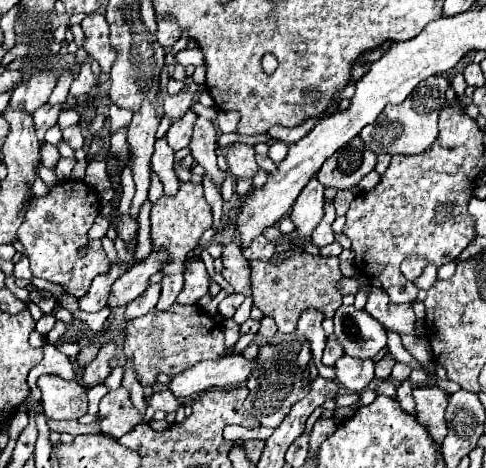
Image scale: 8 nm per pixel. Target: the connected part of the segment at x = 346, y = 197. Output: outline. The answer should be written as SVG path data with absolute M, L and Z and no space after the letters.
M355 186L355 188L349 188L349 190L339 190L339 192L337 192L337 196L333 198L333 204L335 204L335 208L337 208L337 216L345 216L349 204L353 202L353 198L355 198L357 194L359 194L359 188L357 188L357 186Z

